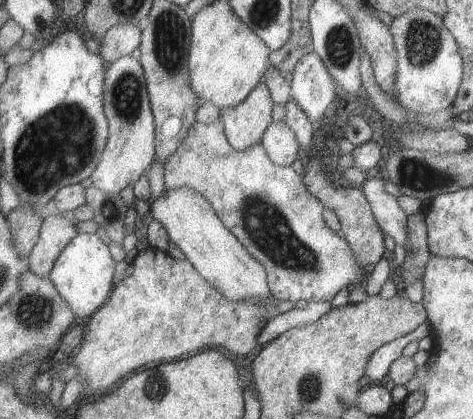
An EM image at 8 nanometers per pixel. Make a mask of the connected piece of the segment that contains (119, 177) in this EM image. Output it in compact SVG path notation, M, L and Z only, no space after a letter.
M137 55L124 56L107 66L104 97L104 113L108 117L110 137L108 147L87 184L98 187L104 193L116 195L134 185L154 163L157 155L156 117L148 91L147 76Z

